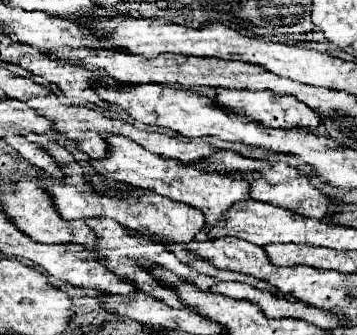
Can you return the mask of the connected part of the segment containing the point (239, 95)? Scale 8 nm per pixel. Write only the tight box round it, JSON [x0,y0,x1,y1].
[216,88,320,128]

